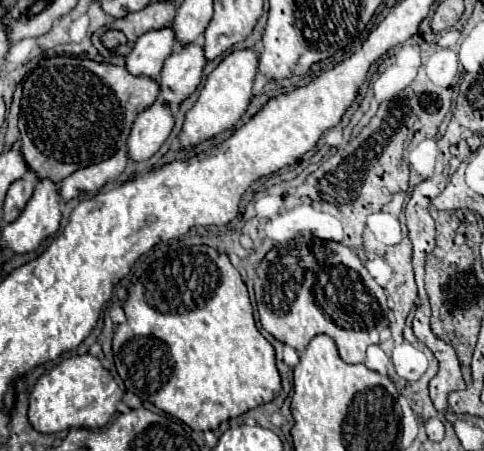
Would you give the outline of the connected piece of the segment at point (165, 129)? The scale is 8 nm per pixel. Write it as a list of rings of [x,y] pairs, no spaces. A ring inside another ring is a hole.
[[[156,100],[142,114],[138,114],[130,138],[128,138],[128,154],[132,160],[148,160],[168,138],[174,126],[172,108],[166,102]]]

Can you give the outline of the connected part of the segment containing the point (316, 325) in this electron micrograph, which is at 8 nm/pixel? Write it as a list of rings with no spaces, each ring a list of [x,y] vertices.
[[[294,240],[288,246],[274,246],[258,266],[254,292],[262,328],[276,340],[292,346],[298,352],[302,352],[314,336],[326,334],[336,342],[338,354],[344,362],[360,364],[364,360],[366,348],[370,344],[378,344],[380,332],[386,328],[388,306],[382,286],[378,286],[376,280],[368,274],[364,264],[358,260],[356,252],[338,242]]]

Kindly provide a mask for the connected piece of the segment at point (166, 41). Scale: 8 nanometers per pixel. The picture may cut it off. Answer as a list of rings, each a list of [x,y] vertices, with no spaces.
[[[166,26],[162,30],[148,30],[138,38],[134,50],[126,58],[126,68],[134,76],[158,78],[164,60],[172,54],[176,46],[174,28]]]

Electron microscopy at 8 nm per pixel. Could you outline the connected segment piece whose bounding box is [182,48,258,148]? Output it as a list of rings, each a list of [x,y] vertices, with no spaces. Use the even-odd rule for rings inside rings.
[[[254,48],[234,50],[222,58],[222,62],[210,72],[206,78],[196,104],[186,114],[184,128],[182,128],[182,146],[190,148],[200,140],[212,138],[228,128],[232,128],[242,114],[246,112],[250,98],[252,98],[252,86],[258,72],[258,52]]]

